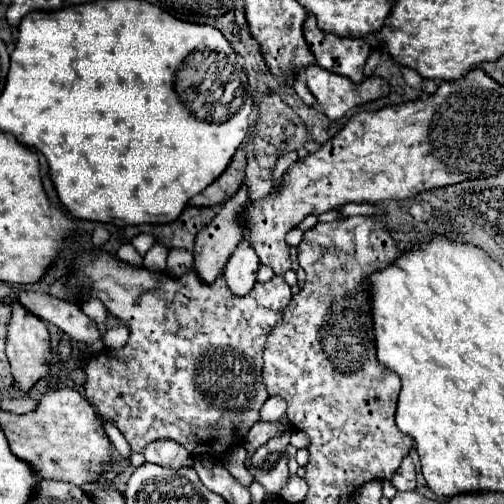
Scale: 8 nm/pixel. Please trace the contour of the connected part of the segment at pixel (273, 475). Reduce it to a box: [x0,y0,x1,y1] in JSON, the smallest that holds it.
[249,434,289,494]

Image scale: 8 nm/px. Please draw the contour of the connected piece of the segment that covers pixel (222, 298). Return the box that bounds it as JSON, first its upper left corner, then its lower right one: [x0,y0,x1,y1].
[69,250,291,458]

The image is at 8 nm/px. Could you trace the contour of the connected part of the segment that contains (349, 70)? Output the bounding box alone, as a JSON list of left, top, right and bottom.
[303,14,371,84]

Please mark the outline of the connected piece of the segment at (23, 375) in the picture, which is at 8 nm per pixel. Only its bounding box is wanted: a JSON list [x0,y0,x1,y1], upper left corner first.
[7,302,51,392]

